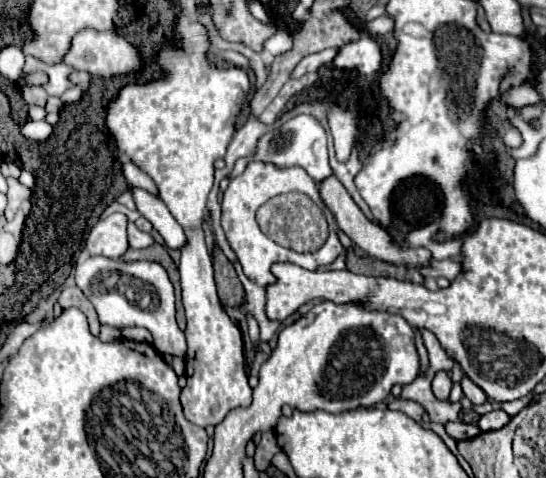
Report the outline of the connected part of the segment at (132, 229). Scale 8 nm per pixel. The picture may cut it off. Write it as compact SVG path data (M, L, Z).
M129 222L127 238L129 238L129 248L133 248L133 250L143 250L153 244L153 236L147 232L141 232L133 222Z

